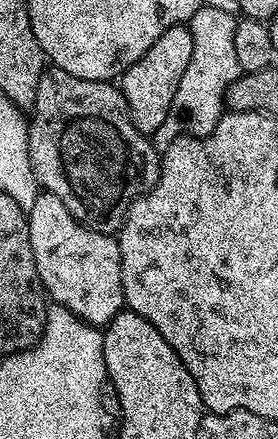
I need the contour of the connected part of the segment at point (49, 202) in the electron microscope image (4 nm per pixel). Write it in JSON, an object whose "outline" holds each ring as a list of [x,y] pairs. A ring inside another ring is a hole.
{"outline":[[[40,191],[34,205],[27,211],[30,247],[34,251],[34,263],[38,267],[44,292],[55,304],[66,307],[78,319],[88,325],[107,327],[125,308],[122,291],[122,263],[120,262],[120,242],[111,233],[99,233],[74,219],[66,211],[66,203],[58,195]]]}

